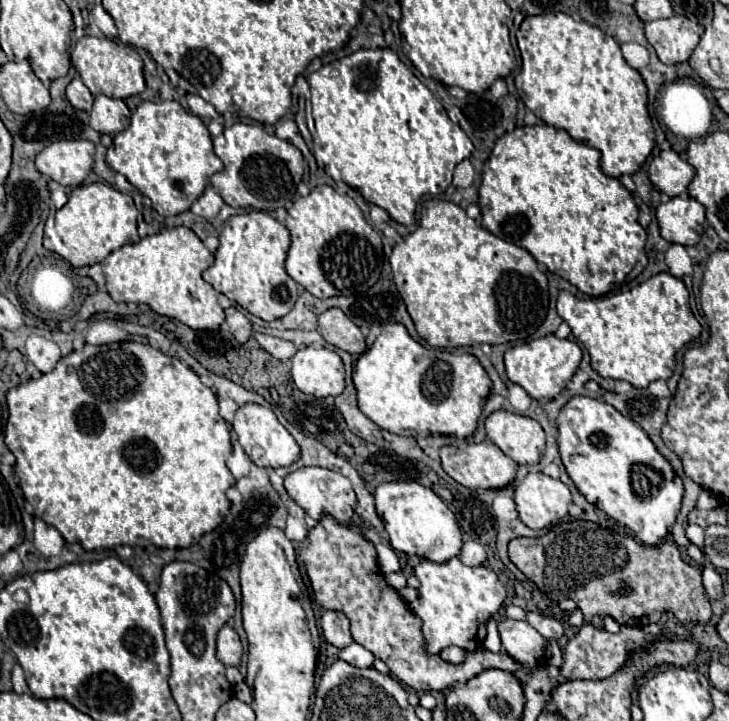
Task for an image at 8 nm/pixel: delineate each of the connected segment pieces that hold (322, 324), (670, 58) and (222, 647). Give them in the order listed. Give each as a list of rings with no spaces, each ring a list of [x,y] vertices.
[[[328,309],[318,317],[318,331],[330,345],[352,355],[360,355],[366,349],[364,335],[340,309]]]
[[[682,15],[650,21],[644,31],[648,43],[656,49],[658,59],[666,65],[688,61],[700,41],[700,29]]]
[[[224,625],[218,633],[218,641],[216,641],[216,657],[224,663],[224,665],[240,665],[240,657],[242,657],[242,643],[238,633],[230,627]]]

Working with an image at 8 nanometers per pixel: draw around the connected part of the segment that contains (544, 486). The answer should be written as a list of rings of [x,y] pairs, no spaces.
[[[528,473],[516,487],[514,501],[520,521],[530,529],[546,529],[568,515],[572,503],[570,489],[544,473]]]

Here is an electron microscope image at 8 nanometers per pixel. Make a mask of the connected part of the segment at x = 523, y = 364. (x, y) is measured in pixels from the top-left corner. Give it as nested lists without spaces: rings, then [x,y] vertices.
[[[546,335],[530,343],[520,343],[504,353],[508,379],[520,385],[532,399],[554,399],[576,373],[580,359],[582,349],[576,345],[576,341],[558,339],[556,335]]]

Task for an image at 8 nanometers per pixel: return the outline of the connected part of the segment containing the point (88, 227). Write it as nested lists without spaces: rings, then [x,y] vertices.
[[[90,183],[78,185],[72,193],[68,203],[58,209],[55,214],[55,225],[45,225],[43,246],[48,231],[58,231],[64,245],[70,249],[68,261],[72,267],[84,267],[102,263],[112,251],[120,249],[126,243],[138,243],[137,220],[140,212],[136,209],[130,195],[120,193],[118,189],[104,185],[104,183]]]

